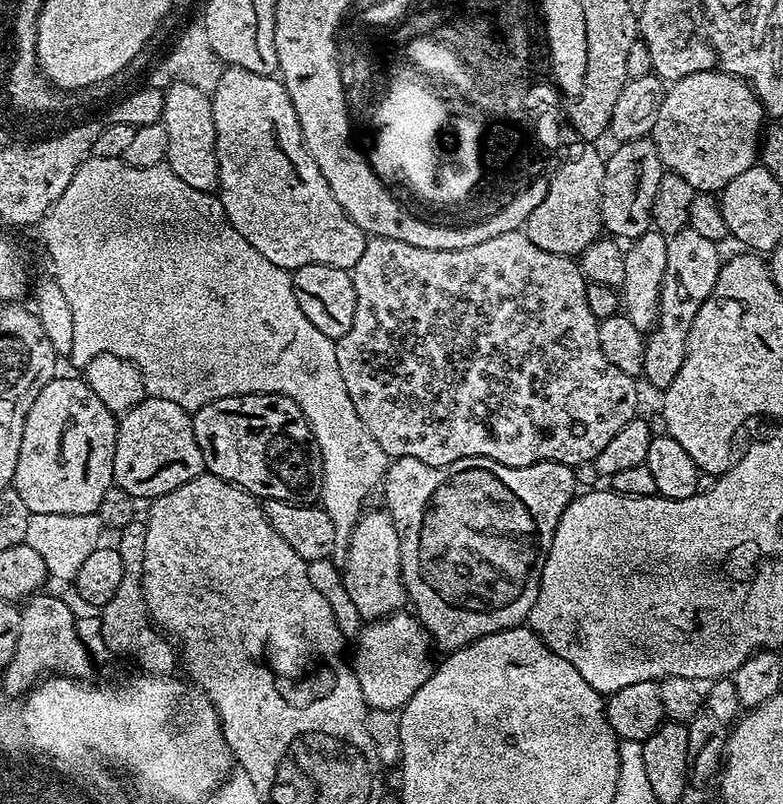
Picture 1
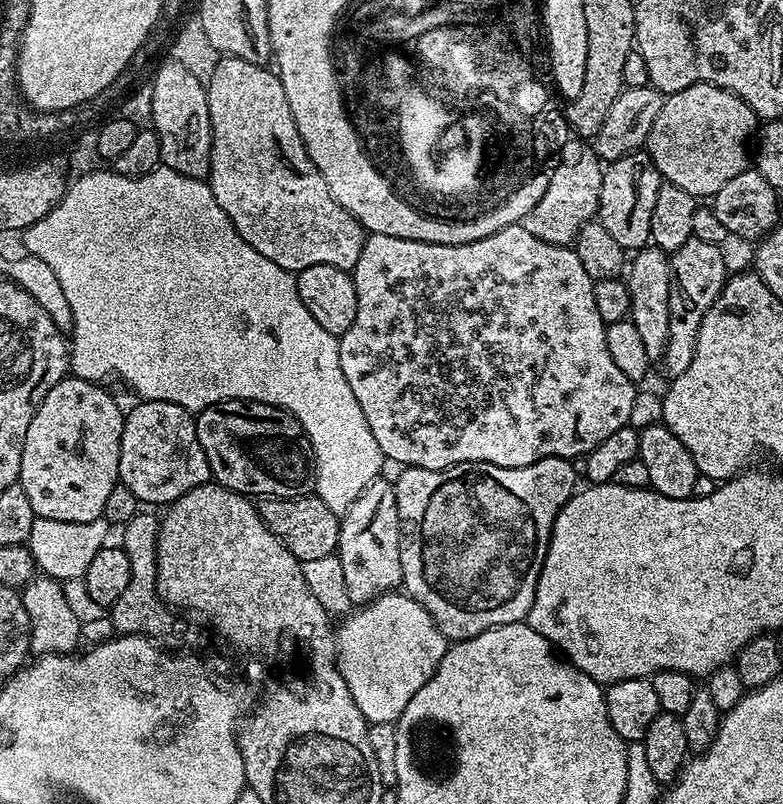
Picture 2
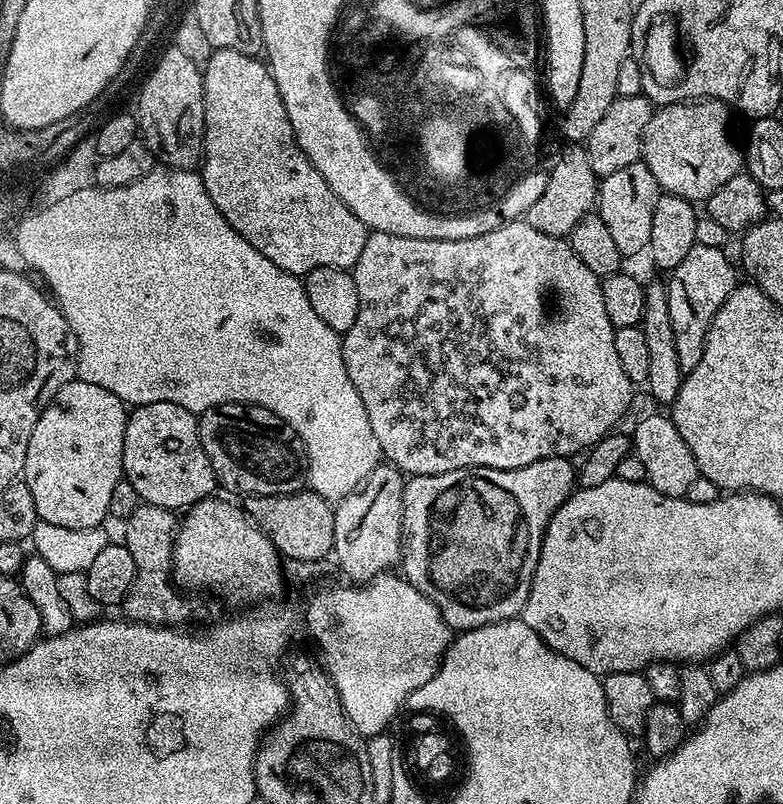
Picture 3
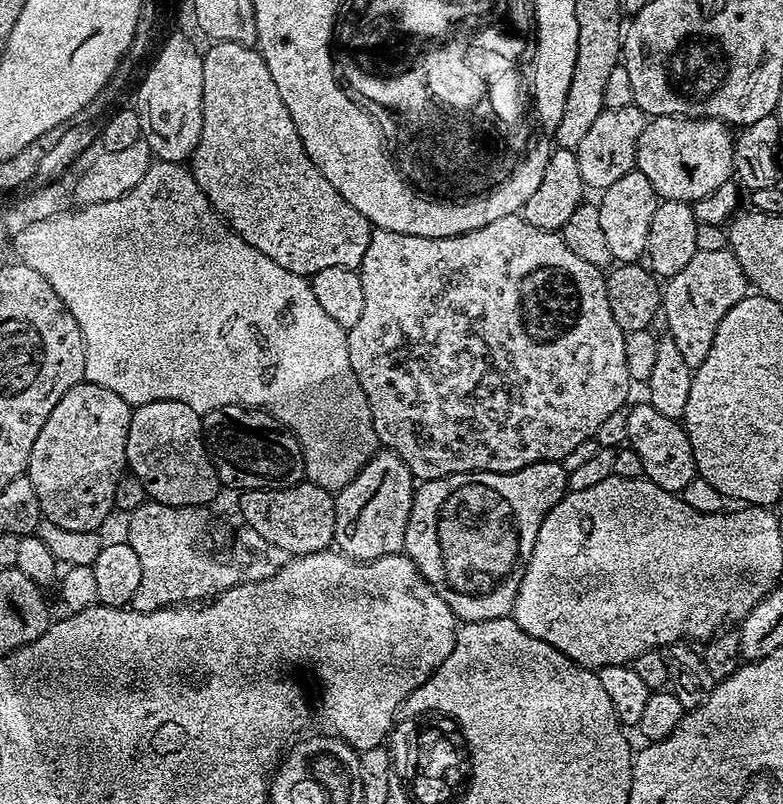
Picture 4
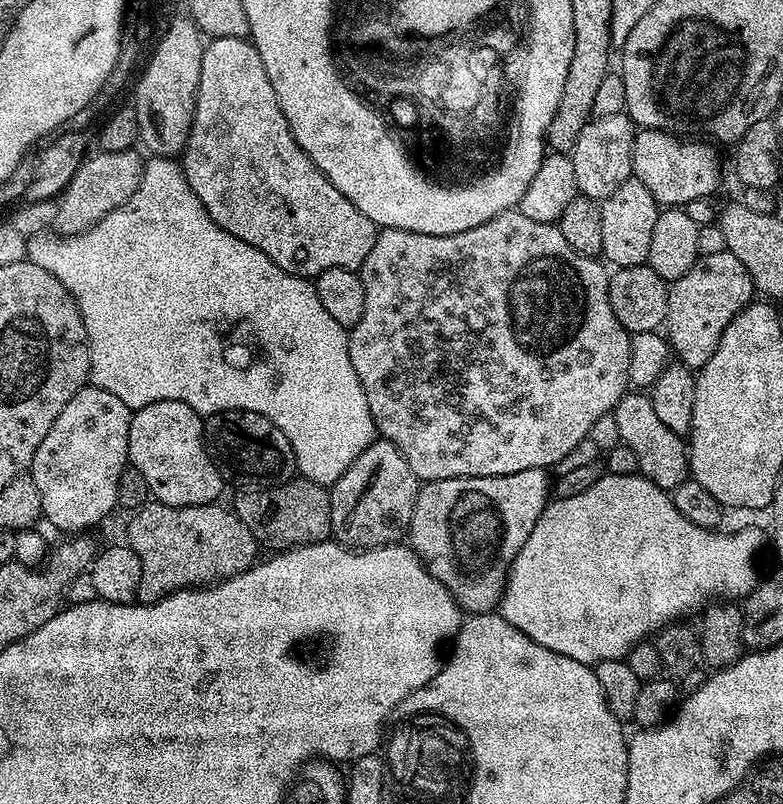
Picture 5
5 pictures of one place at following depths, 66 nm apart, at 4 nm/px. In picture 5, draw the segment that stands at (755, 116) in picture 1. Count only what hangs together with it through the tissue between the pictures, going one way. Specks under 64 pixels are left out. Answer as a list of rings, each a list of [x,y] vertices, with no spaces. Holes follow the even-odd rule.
[[[642,128],[637,131],[632,147],[632,176],[654,194],[657,204],[683,206],[694,202],[694,198],[713,195],[720,180],[720,160],[715,150],[708,142],[689,142],[671,132]]]

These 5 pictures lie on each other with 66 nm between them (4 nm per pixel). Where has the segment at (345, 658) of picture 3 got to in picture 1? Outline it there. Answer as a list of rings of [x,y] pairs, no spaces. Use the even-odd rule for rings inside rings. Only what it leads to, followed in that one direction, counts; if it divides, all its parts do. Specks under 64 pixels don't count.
[[[401,610],[382,620],[373,620],[367,625],[355,641],[356,660],[354,667],[356,677],[362,686],[362,694],[369,709],[397,710],[412,697],[414,690],[432,676],[434,659],[433,645],[428,631],[425,630],[415,615]]]

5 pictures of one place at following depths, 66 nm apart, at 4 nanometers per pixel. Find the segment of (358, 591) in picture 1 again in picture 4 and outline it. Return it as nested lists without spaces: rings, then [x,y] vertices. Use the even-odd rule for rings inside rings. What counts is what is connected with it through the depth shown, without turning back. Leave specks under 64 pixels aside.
[[[387,450],[377,451],[356,471],[355,478],[335,493],[335,547],[349,560],[361,562],[403,553],[413,491],[414,477],[406,462]]]

